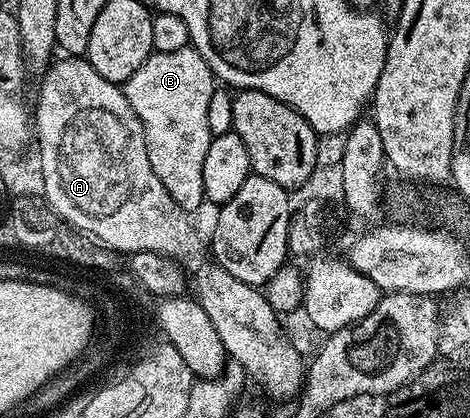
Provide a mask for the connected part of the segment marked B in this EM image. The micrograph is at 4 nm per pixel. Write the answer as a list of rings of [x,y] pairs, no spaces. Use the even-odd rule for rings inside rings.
[[[188,45],[185,49],[177,49],[177,53],[155,51],[123,88],[147,130],[147,152],[153,173],[157,173],[169,197],[173,197],[183,211],[195,213],[205,203],[201,168],[205,165],[205,152],[213,138],[208,109],[210,98],[217,90],[215,74],[201,53]]]

